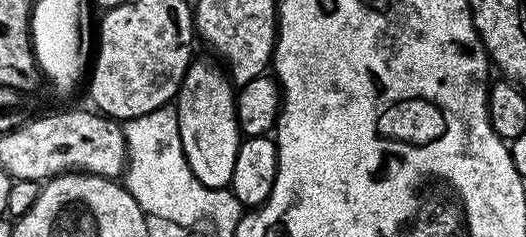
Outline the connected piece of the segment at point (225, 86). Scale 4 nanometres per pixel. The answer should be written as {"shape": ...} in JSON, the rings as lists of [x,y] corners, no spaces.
{"shape":[[[199,59],[190,64],[183,86],[179,89],[177,111],[181,144],[189,167],[197,181],[205,187],[217,189],[227,188],[231,183],[233,162],[237,162],[241,133],[235,113],[236,89],[225,75],[224,69],[218,63],[215,64],[206,64]]]}

